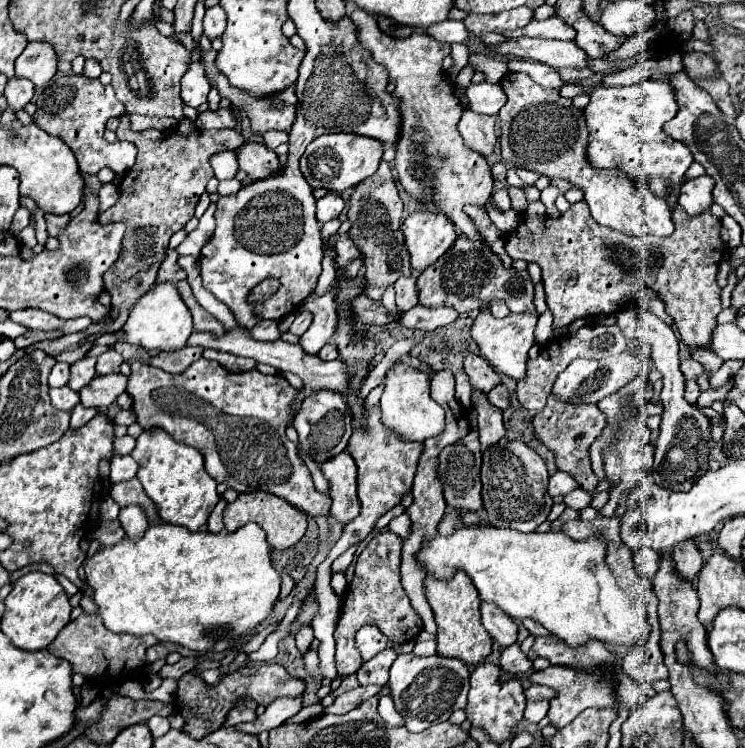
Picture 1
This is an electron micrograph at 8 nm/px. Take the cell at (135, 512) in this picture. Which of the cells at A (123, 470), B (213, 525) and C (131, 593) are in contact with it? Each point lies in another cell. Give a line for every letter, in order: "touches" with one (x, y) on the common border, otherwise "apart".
A: apart
B: apart
C: touches (139, 538)

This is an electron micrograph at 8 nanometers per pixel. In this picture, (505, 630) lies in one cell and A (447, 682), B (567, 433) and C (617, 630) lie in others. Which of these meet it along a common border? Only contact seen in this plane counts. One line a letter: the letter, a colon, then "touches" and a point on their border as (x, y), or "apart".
A: apart
B: apart
C: touches (501, 610)

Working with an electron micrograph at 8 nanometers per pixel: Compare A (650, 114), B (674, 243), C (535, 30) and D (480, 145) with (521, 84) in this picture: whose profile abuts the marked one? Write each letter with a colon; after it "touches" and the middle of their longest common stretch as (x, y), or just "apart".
A: touches (606, 167)
B: touches (599, 223)
C: apart
D: touches (496, 131)

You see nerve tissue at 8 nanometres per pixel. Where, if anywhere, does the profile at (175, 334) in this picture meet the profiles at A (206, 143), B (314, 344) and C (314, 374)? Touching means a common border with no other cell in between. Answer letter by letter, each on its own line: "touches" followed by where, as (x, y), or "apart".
A: touches (135, 303)
B: apart
C: touches (189, 337)

